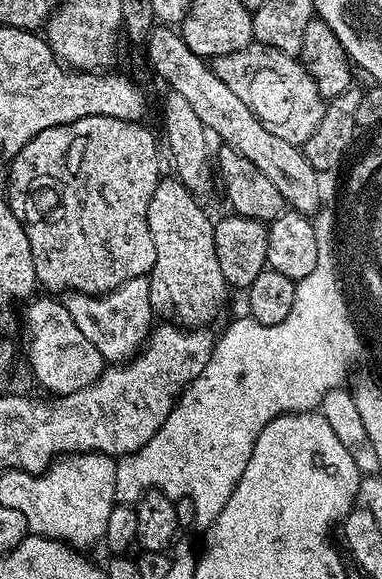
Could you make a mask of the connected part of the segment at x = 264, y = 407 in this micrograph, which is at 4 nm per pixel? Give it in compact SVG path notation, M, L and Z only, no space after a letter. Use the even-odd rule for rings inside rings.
M333 267L329 271L331 275L327 277L331 277L331 281L325 283L315 285L312 273L296 280L295 301L291 304L291 313L287 313L287 321L265 326L253 318L244 317L235 320L222 335L216 336L207 369L203 369L203 373L199 373L199 377L192 379L182 391L167 421L163 421L151 441L130 455L117 459L115 489L122 504L136 504L144 492L154 489L165 492L174 501L190 495L198 521L202 525L213 523L215 517L223 513L223 505L227 505L227 497L231 497L259 433L269 422L277 415L294 411L317 411L323 397L340 387L337 379L344 375L357 340L353 339L349 319L345 319L341 295L338 295L337 287L333 287ZM321 323L333 323L329 335L321 335Z

